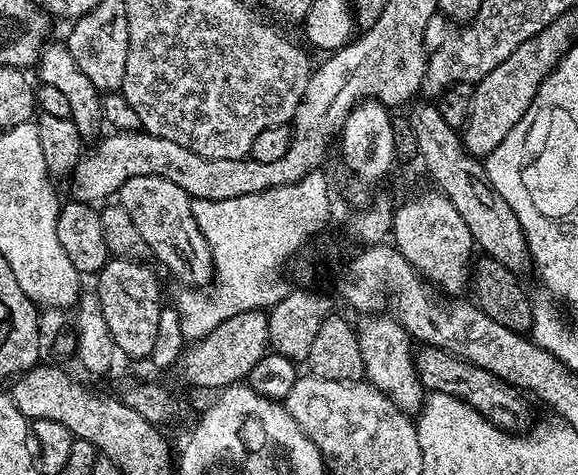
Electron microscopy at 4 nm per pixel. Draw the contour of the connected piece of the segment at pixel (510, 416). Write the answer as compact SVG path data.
M425 345L417 348L414 360L420 382L424 384L428 393L454 395L454 399L464 401L470 407L474 407L487 421L494 423L502 430L524 431L529 428L528 405L523 401L525 398L522 396L521 390L517 389L515 385L508 385L490 371L486 371L450 351L442 351L442 347Z

